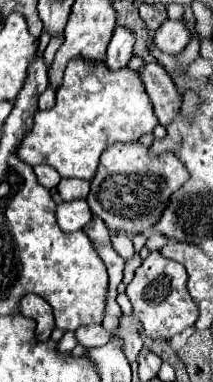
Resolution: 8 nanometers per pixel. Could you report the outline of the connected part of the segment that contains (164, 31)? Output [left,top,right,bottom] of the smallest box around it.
[154,19,192,55]

